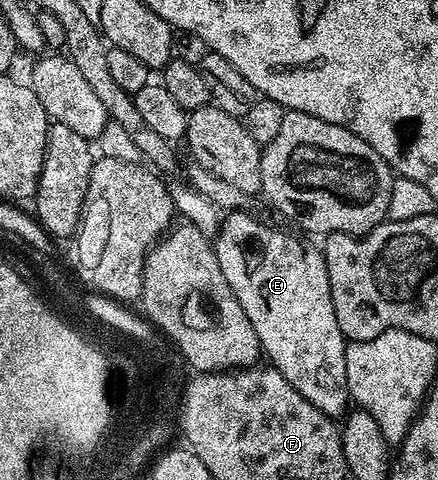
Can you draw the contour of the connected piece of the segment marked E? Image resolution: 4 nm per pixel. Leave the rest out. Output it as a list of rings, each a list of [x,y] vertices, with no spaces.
[[[245,209],[230,210],[220,220],[215,236],[219,269],[223,269],[231,293],[235,293],[243,313],[247,313],[247,321],[255,328],[264,358],[315,409],[334,421],[340,420],[351,403],[347,389],[347,340],[339,329],[339,321],[335,321],[324,250],[304,243],[300,234],[280,231],[249,213]]]

